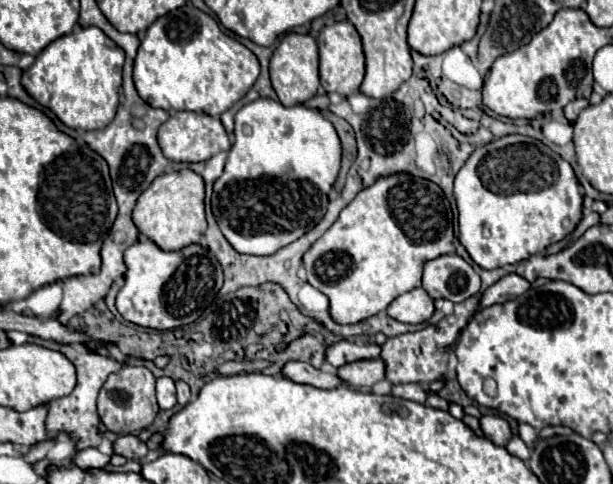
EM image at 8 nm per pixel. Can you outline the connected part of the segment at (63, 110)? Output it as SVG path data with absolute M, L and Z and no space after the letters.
M88 26L78 34L66 34L48 44L36 56L36 62L24 70L22 86L34 100L50 108L62 124L76 130L98 130L108 126L116 116L122 66L124 50L100 28Z

